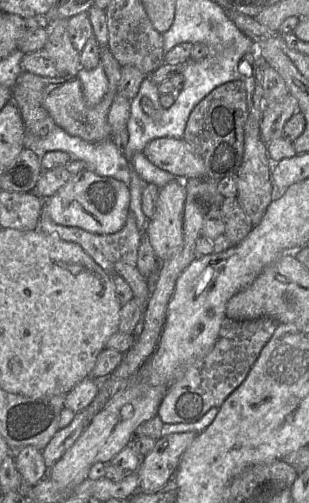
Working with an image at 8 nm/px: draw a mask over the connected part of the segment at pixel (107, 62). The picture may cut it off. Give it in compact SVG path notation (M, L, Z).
M108 48L100 49L100 65L104 68L108 78L108 91L103 100L95 106L87 105L82 91L82 84L78 77L51 78L23 71L16 85L17 88L24 88L27 94L47 111L55 124L69 135L89 142L103 141L111 137L108 114L117 95L122 67Z

